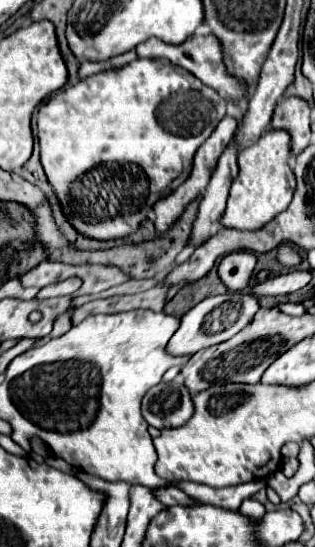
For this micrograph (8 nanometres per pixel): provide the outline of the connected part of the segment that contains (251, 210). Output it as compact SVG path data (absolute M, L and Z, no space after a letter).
M268 128L252 146L240 152L240 172L232 182L228 206L220 224L238 230L258 230L276 214L288 208L296 190L296 176L290 168L292 148L288 148L288 132Z

